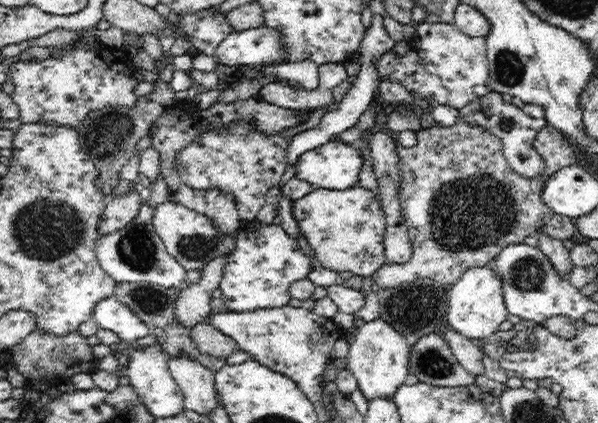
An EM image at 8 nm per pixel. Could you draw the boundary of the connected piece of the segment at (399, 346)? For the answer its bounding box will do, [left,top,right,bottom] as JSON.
[346,317,412,402]

